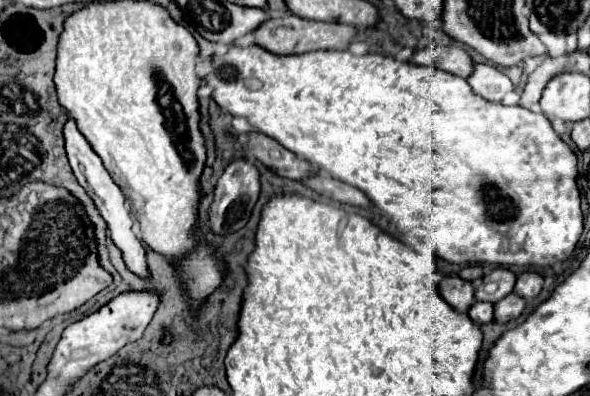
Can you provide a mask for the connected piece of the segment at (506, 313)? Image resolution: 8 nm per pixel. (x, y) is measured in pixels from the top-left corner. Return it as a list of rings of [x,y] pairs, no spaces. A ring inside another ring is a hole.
[[[510,293],[508,297],[504,297],[502,301],[498,301],[494,305],[494,321],[496,323],[508,323],[508,321],[514,321],[522,311],[524,311],[524,299]]]

